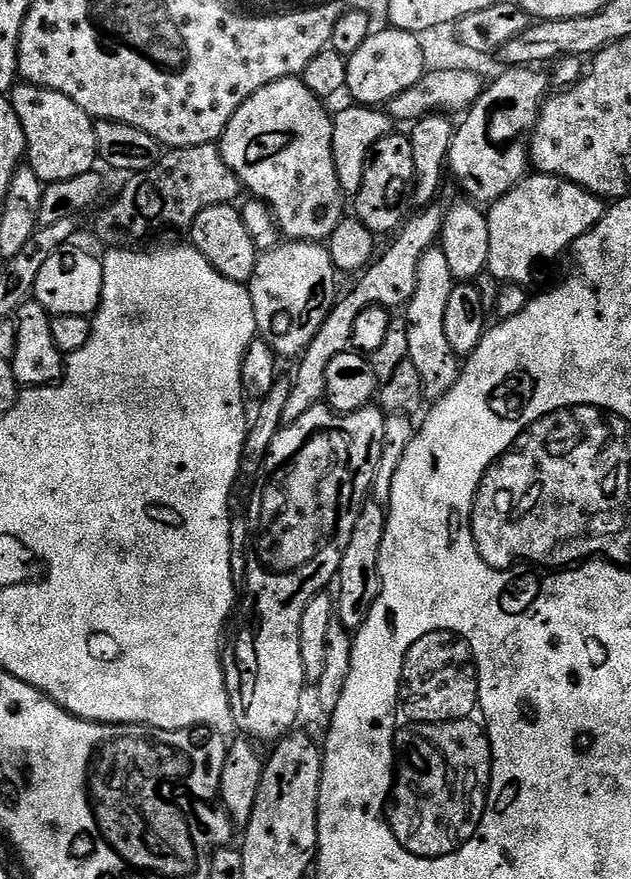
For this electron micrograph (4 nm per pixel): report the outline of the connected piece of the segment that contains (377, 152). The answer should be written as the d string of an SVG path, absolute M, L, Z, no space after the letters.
M386 135L372 147L372 155L368 158L362 186L354 197L355 219L362 221L371 232L377 234L395 233L409 215L408 208L413 207L412 190L416 183L414 150L411 139L407 135L396 135Z

